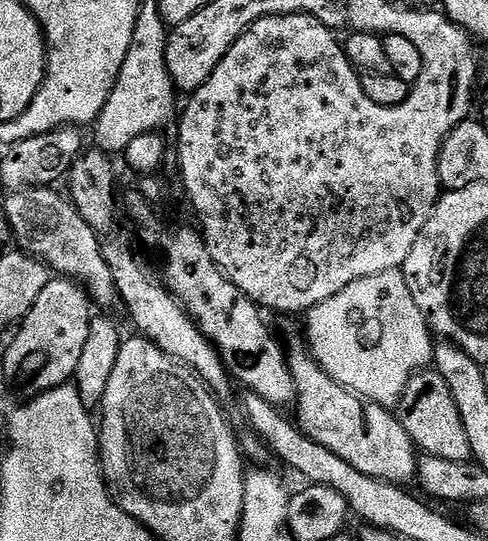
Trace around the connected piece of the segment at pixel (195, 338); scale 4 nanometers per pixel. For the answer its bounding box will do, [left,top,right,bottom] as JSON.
[68,150,234,402]

